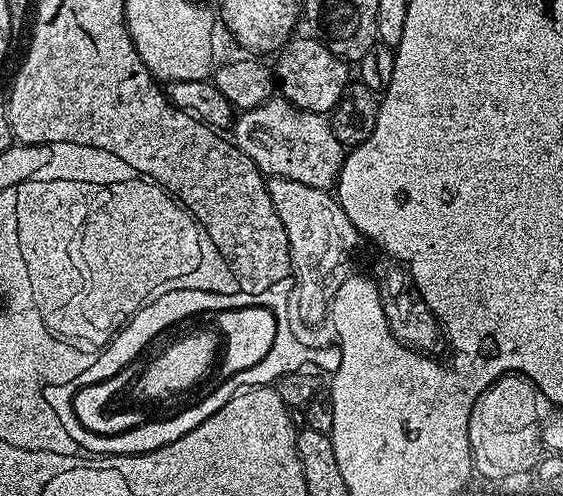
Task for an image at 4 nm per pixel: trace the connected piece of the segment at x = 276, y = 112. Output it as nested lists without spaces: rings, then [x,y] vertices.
[[[274,96],[255,108],[240,111],[232,123],[232,130],[232,141],[262,174],[299,180],[299,184],[320,190],[332,191],[336,187],[347,150],[335,136],[326,115],[299,110],[284,98]]]

